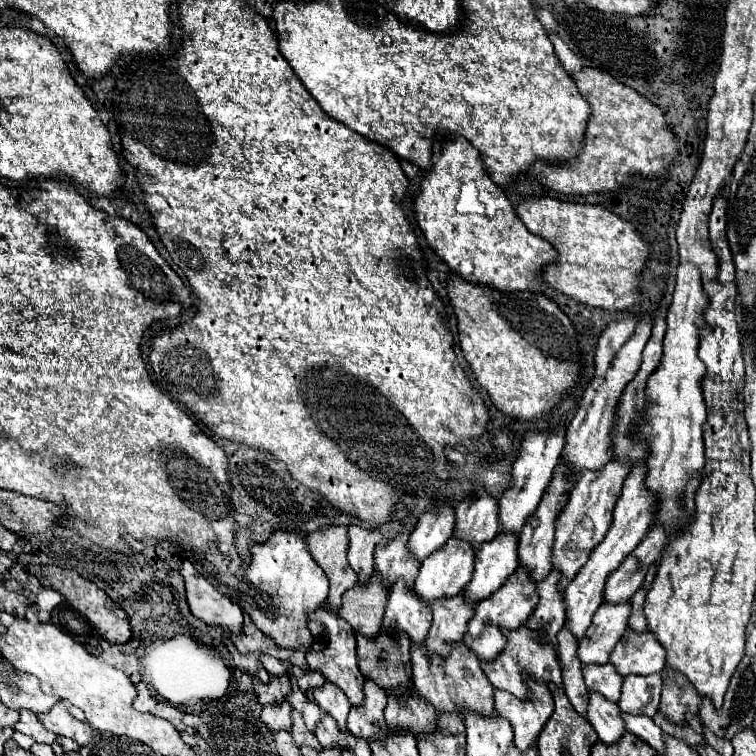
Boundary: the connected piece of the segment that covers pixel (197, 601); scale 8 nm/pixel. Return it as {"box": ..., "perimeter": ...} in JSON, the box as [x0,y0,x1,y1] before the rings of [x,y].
{"box":[179,561,243,633],"perimeter":[[[183,561],[179,573],[185,579],[187,589],[187,603],[191,613],[205,621],[207,625],[219,625],[233,633],[241,631],[243,625],[243,611],[235,605],[227,595],[219,593],[203,575],[193,573],[189,569],[189,561]]]}

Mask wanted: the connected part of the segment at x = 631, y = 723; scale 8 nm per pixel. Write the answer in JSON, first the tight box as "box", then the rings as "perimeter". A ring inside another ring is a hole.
{"box":[621,713,663,755],"perimeter":[[[621,713],[621,719],[625,721],[625,729],[637,737],[641,737],[643,741],[647,741],[653,749],[659,751],[659,755],[663,755],[663,731],[661,727],[657,727],[653,723],[651,717],[647,715],[629,715],[629,713]]]}

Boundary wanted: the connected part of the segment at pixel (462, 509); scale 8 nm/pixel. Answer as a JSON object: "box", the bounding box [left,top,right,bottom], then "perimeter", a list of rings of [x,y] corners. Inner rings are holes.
{"box":[455,493,501,547],"perimeter":[[[487,493],[479,497],[465,497],[463,501],[459,501],[455,507],[455,515],[455,535],[459,539],[475,543],[475,547],[493,539],[501,529],[499,501]]]}

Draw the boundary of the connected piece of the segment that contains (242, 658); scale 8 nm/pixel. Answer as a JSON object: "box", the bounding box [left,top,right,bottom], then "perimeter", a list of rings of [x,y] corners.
{"box":[223,637,261,675],"perimeter":[[[225,637],[223,641],[225,641],[227,649],[231,651],[231,655],[233,655],[233,659],[235,659],[235,665],[237,665],[241,671],[245,671],[245,673],[249,673],[249,675],[259,675],[259,673],[261,673],[261,663],[259,663],[259,659],[257,659],[255,653],[239,653],[229,637]]]}

